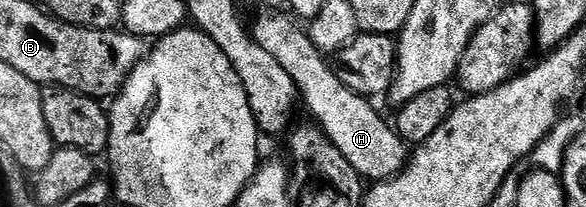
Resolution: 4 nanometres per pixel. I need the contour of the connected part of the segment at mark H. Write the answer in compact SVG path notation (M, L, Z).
M261 17L251 25L254 41L291 75L300 100L305 101L314 122L324 134L324 140L337 148L337 153L361 177L370 177L370 182L387 181L399 172L397 161L404 162L407 146L392 124L389 125L373 110L374 102L367 97L360 97L333 74L332 66L323 61L323 53L317 49L304 28L297 29L296 20L288 21L285 17Z

